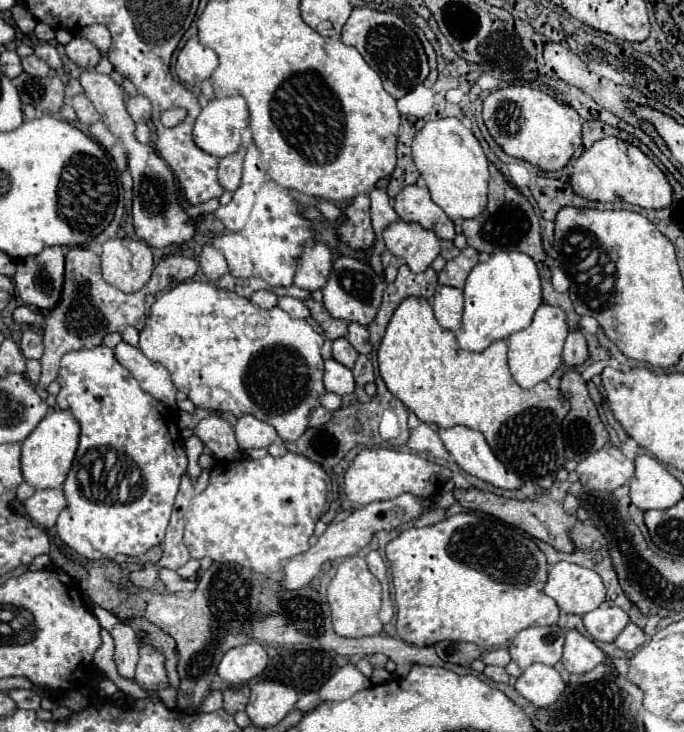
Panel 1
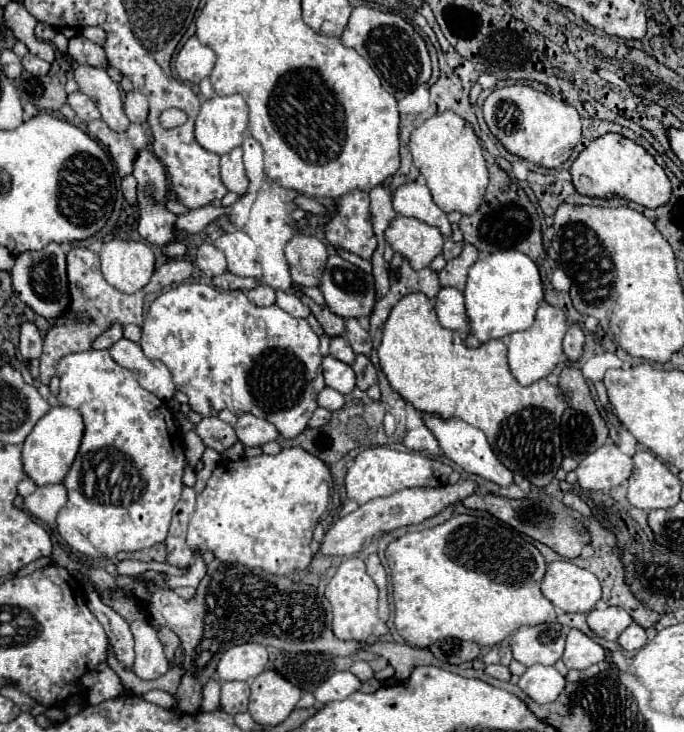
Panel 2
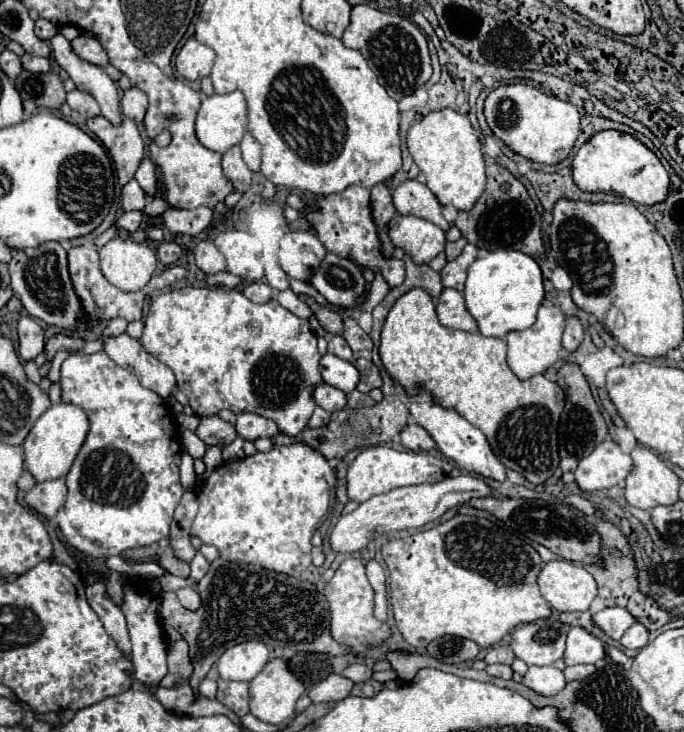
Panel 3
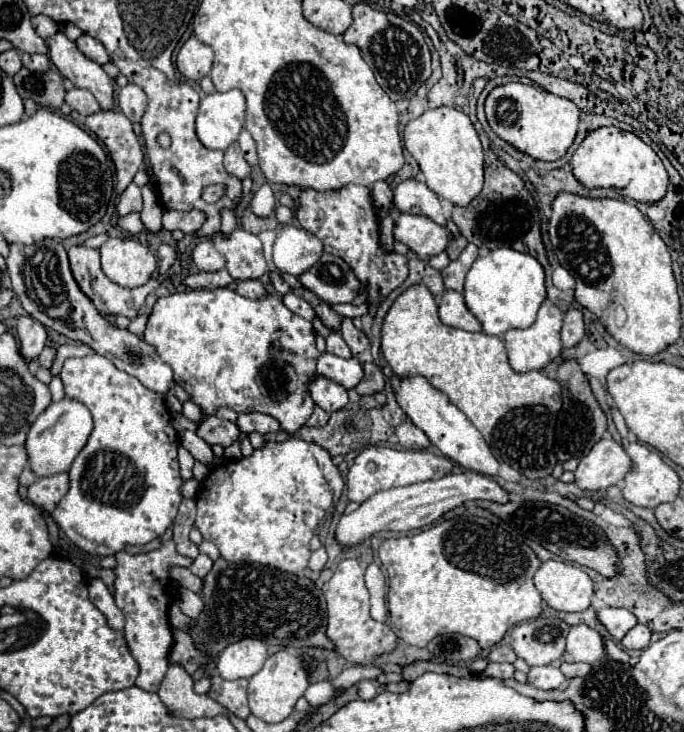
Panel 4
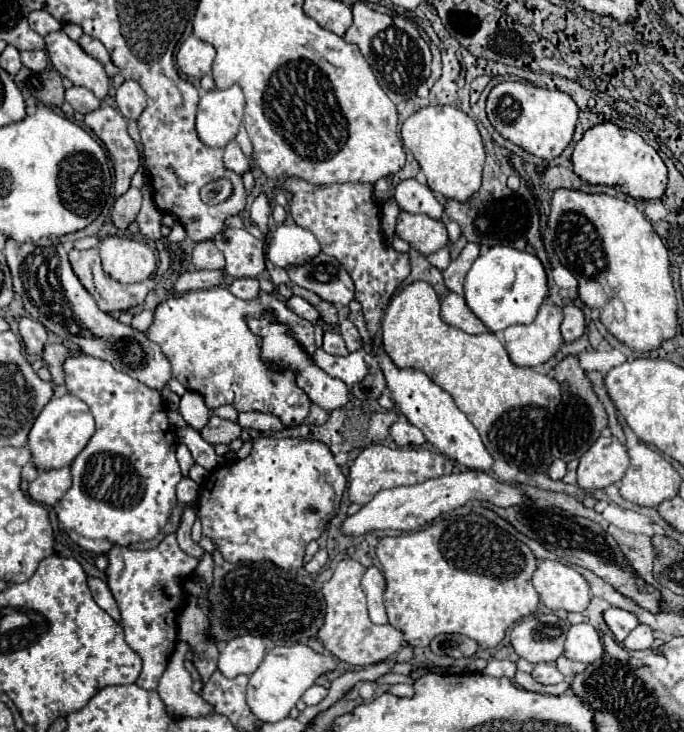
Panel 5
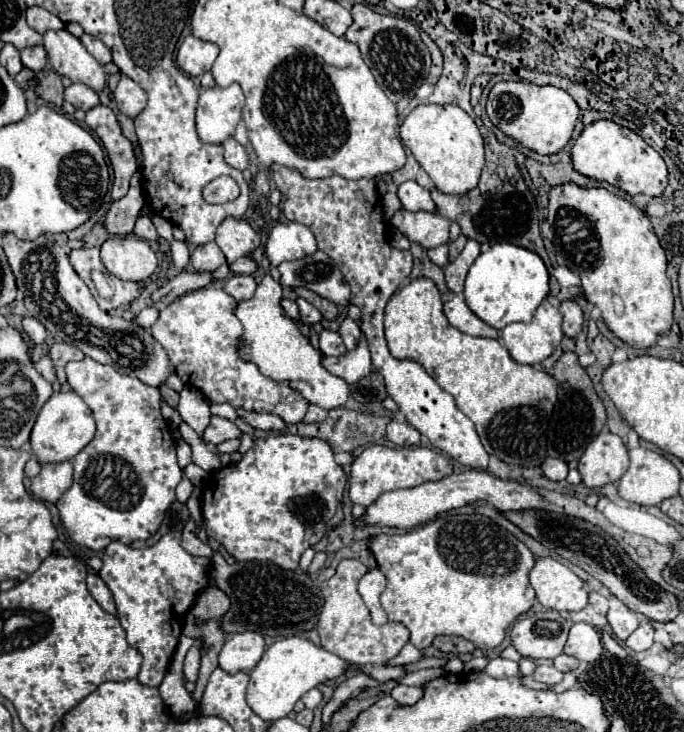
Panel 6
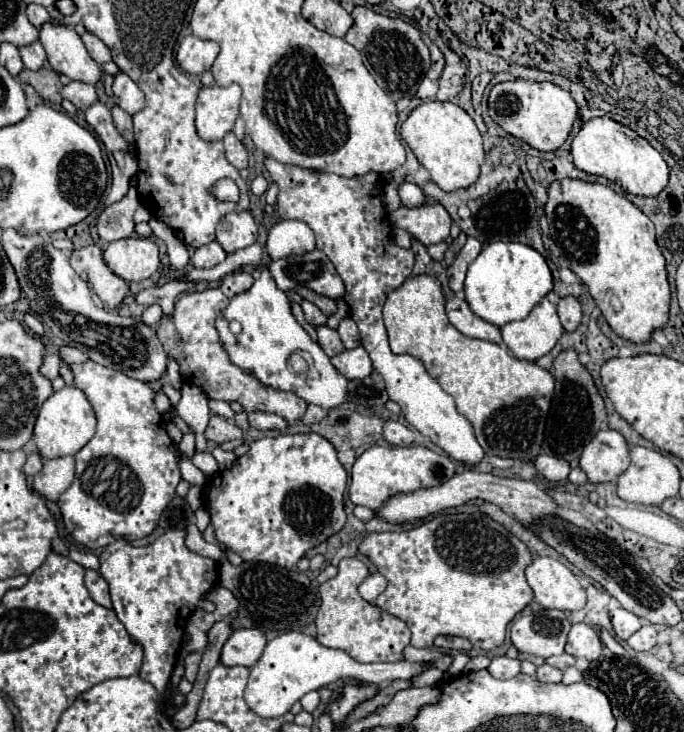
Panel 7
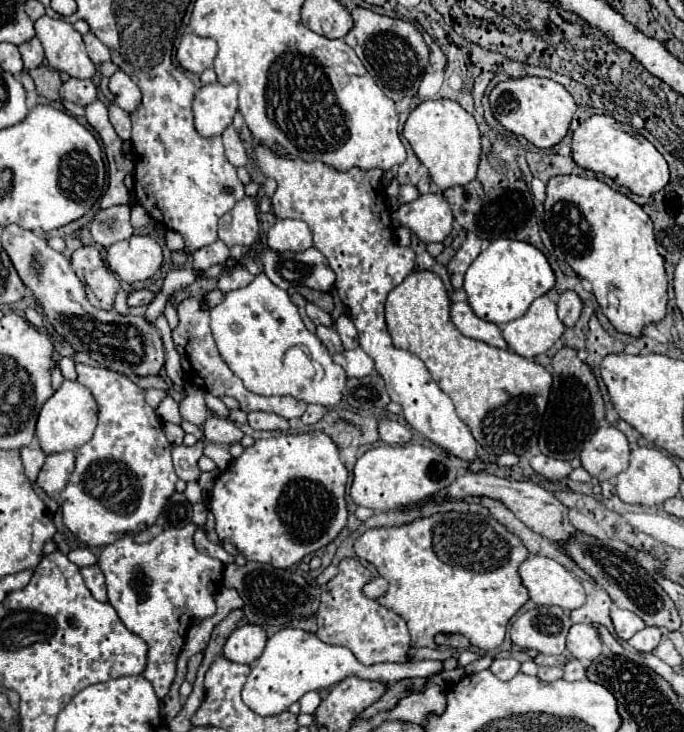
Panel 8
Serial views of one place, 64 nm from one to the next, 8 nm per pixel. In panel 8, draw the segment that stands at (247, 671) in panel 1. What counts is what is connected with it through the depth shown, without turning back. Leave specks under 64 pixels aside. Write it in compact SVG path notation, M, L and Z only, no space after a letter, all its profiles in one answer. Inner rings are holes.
M240 624L224 644L224 656L232 662L252 664L266 646L266 630L256 624Z

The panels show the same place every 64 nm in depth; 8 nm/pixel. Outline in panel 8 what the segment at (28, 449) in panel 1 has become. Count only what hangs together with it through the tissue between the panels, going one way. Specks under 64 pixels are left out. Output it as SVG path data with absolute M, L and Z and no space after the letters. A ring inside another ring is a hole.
M64 380L62 386L54 392L54 396L48 398L46 404L42 406L36 424L36 436L46 454L76 450L80 448L80 444L86 444L92 438L96 422L98 422L98 404L92 392L80 382Z

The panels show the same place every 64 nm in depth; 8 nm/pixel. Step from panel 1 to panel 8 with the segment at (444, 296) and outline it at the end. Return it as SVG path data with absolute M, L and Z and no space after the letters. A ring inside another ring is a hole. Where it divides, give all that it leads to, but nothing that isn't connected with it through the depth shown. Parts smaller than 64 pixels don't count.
M454 302L452 304L452 322L454 326L468 338L474 338L474 340L480 340L480 342L486 342L490 346L496 346L496 348L502 348L502 350L508 350L508 344L506 340L502 338L502 332L500 328L494 324L494 322L488 322L488 320L482 320L478 318L472 308L468 306L468 302Z

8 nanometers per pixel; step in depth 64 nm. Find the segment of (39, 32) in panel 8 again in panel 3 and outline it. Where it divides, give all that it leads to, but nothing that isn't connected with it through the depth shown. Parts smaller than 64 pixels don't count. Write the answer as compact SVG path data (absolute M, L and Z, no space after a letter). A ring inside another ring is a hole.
M56 34L50 40L50 46L52 46L54 60L74 80L76 88L92 94L102 108L102 116L112 120L112 124L120 124L122 116L120 116L118 90L116 90L116 84L110 80L110 76L104 72L104 68L84 62L72 50L70 42L62 34Z

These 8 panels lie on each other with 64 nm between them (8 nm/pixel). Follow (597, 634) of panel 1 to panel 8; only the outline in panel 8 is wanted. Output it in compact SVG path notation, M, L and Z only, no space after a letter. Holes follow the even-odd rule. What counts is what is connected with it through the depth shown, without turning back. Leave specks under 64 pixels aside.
M612 608L612 622L616 628L616 634L620 640L630 640L636 632L640 632L646 624L630 610L622 610L622 608Z

